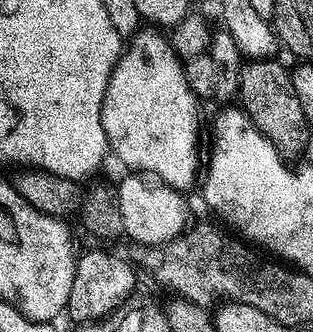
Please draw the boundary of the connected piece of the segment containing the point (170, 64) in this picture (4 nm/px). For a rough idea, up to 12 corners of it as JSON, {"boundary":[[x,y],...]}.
{"boundary":[[164,31],[128,37],[101,121],[126,169],[186,190],[199,98]]}

